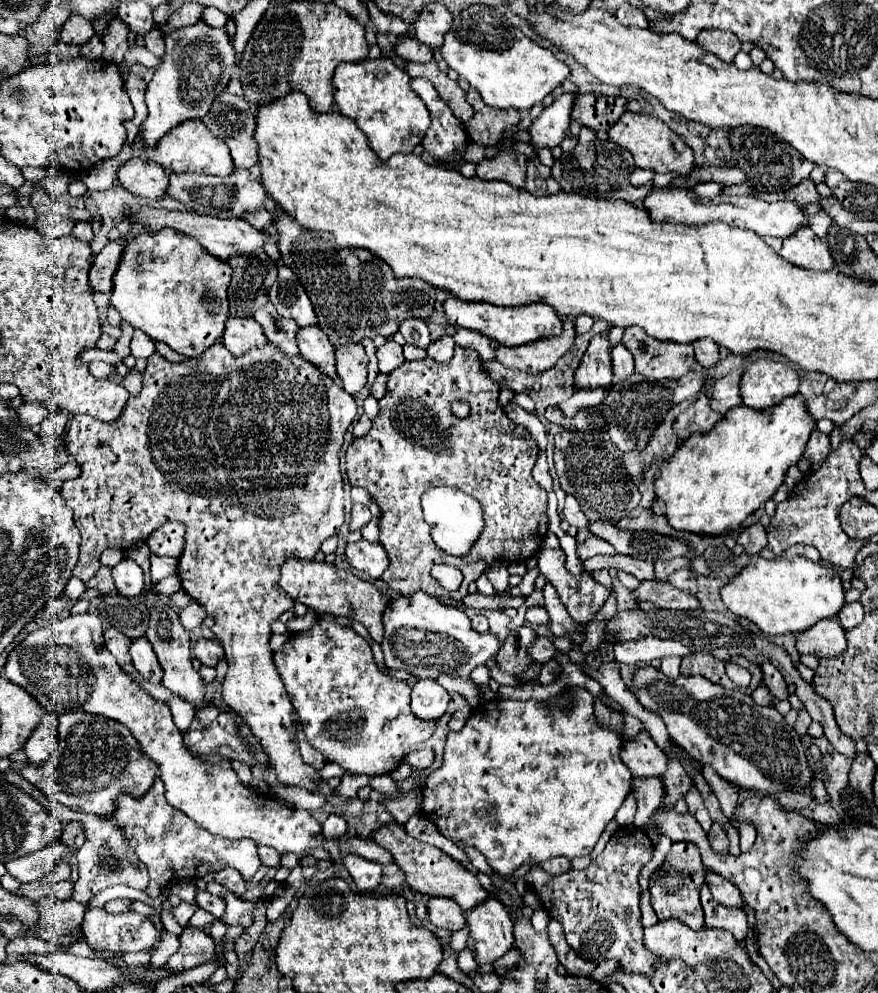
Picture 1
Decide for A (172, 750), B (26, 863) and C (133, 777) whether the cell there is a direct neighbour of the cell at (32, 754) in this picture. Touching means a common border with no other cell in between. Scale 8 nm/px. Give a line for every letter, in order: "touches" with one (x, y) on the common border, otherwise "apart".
A: touches (52, 712)
B: apart
C: touches (53, 750)

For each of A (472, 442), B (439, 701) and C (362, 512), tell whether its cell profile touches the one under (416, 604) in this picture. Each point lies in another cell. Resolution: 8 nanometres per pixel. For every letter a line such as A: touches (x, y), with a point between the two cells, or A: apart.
A: touches (428, 594)
B: touches (428, 678)
C: apart

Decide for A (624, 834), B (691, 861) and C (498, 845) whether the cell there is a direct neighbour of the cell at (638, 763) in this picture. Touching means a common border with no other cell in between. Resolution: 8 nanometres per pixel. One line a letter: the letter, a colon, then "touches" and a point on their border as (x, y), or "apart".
A: apart
B: apart
C: touches (621, 760)

